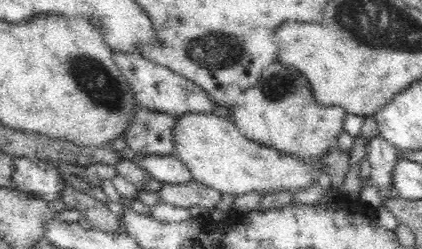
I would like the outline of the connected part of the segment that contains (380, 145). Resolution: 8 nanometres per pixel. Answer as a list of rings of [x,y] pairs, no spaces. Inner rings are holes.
[[[380,133],[366,143],[366,152],[366,159],[371,165],[370,181],[360,191],[359,201],[374,211],[384,206],[385,200],[398,196],[391,184],[391,172],[400,156]]]

